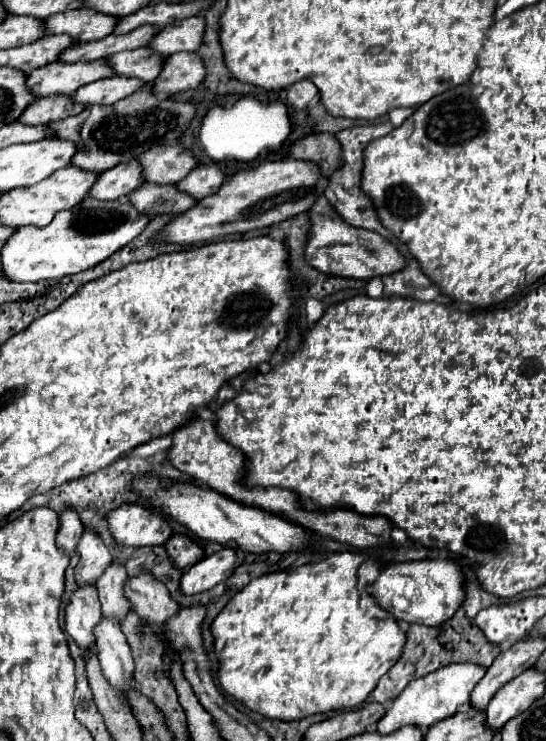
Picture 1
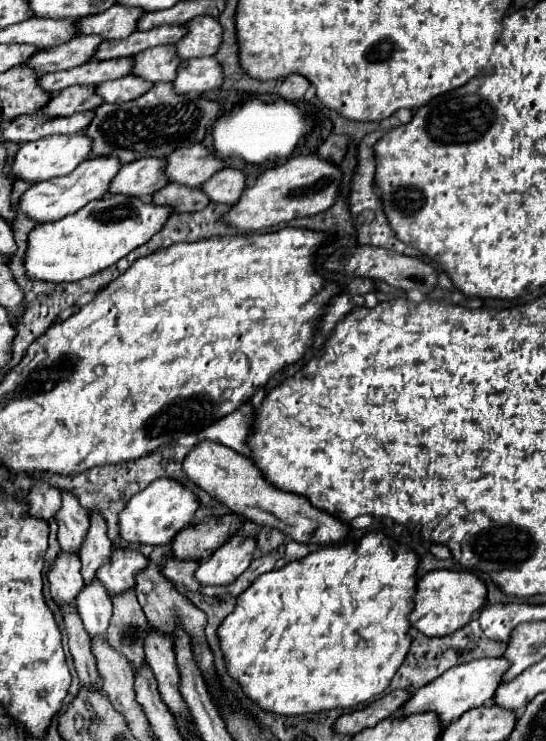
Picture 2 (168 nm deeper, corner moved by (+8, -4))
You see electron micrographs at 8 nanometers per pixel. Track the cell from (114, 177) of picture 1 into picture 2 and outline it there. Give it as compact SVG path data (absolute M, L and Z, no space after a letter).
M145 157L123 165L111 183L111 193L133 195L141 199L157 193L169 183L165 177L165 163L167 159Z

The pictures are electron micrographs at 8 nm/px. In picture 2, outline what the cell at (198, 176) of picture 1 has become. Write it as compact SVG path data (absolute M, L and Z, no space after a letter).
M223 169L215 173L201 189L209 195L213 203L235 205L247 189L247 177L237 169Z

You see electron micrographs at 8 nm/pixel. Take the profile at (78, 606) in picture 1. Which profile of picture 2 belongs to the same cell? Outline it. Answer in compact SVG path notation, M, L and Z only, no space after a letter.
M61 551L49 567L47 577L51 583L51 595L57 601L57 605L75 605L75 597L83 587L83 577L79 571L79 557L75 553L65 551Z

